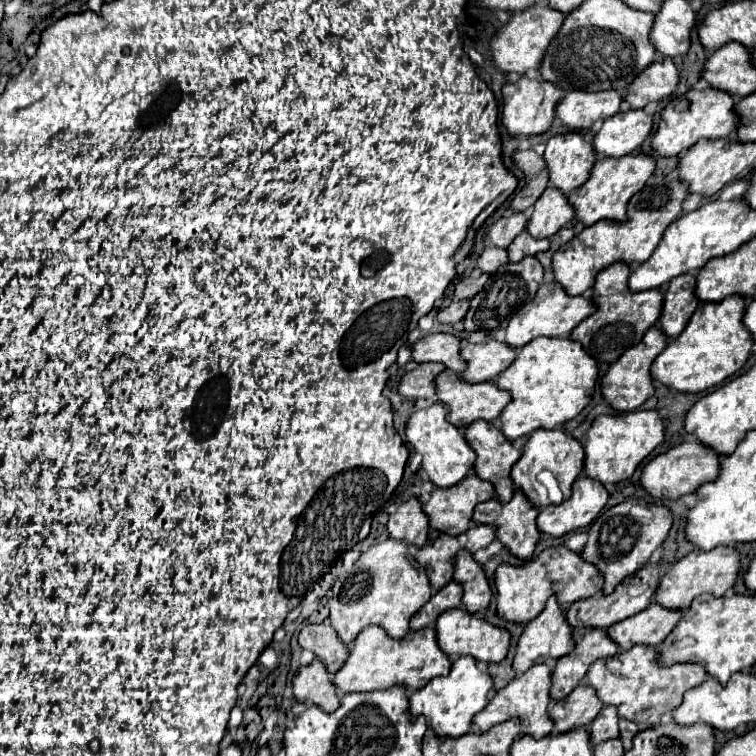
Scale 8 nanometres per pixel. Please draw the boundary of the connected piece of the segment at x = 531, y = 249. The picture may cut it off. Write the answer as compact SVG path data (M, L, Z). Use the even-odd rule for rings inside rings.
M523 232L511 242L511 246L507 246L507 256L509 256L509 262L519 262L525 256L535 256L537 252L543 252L543 250L549 250L549 240L537 240L537 238L531 238L527 232Z

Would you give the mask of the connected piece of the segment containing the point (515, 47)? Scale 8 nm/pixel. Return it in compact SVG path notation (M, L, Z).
M535 4L523 12L515 12L511 16L511 20L503 28L499 28L497 34L489 42L489 52L491 52L493 64L501 72L525 74L525 72L537 70L545 48L549 46L551 38L555 38L555 34L559 32L563 20L565 20L565 14L549 8L547 4Z

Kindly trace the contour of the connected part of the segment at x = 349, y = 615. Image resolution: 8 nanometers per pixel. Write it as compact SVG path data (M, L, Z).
M385 540L373 544L367 552L359 556L353 568L339 576L331 586L333 596L329 598L329 620L337 630L339 640L351 648L353 640L365 626L381 626L385 632L399 640L409 632L409 618L431 598L431 586L427 574L415 568L407 560L409 546L405 542Z

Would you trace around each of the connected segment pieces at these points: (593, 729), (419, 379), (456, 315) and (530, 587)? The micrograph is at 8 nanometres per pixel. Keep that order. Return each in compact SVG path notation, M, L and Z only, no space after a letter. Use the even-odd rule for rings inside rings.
M603 706L601 712L597 714L597 718L591 722L589 726L589 734L591 734L591 746L597 746L599 742L605 740L613 740L619 736L619 726L617 726L619 718L617 718L617 710L613 706Z
M435 362L419 364L415 370L403 374L397 390L407 398L433 398L435 396L433 380L443 370L445 370L443 364L435 364Z
M453 300L447 308L439 310L437 320L443 324L455 324L465 316L467 310L469 310L469 300Z
M565 546L547 548L537 558L521 564L521 566L501 564L495 570L497 614L499 614L499 618L503 618L507 622L527 624L543 610L543 606L551 594L557 596L559 606L567 608L569 604L573 604L581 598L591 598L591 596L599 594L601 586L603 586L603 576L599 574L599 570L593 564L585 562L577 552L571 552Z

